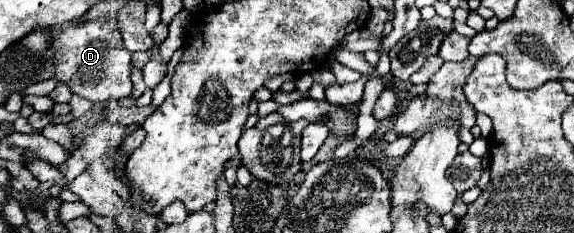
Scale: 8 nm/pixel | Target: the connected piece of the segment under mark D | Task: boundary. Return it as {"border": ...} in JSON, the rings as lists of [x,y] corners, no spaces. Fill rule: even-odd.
{"border":[[[106,17],[78,21],[64,27],[52,41],[56,51],[56,73],[54,79],[68,85],[68,89],[92,103],[104,103],[108,99],[128,97],[132,91],[130,81],[130,51],[122,45],[118,23]]]}

